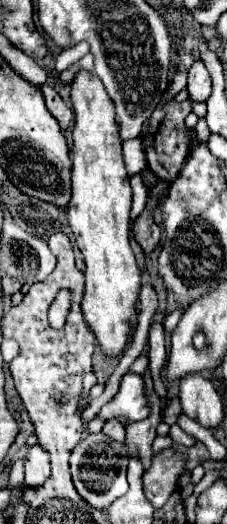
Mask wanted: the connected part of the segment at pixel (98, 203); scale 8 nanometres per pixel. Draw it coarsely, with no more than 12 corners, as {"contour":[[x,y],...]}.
{"contour":[[71,80],[67,220],[103,354],[127,346],[141,286],[115,104]]}

